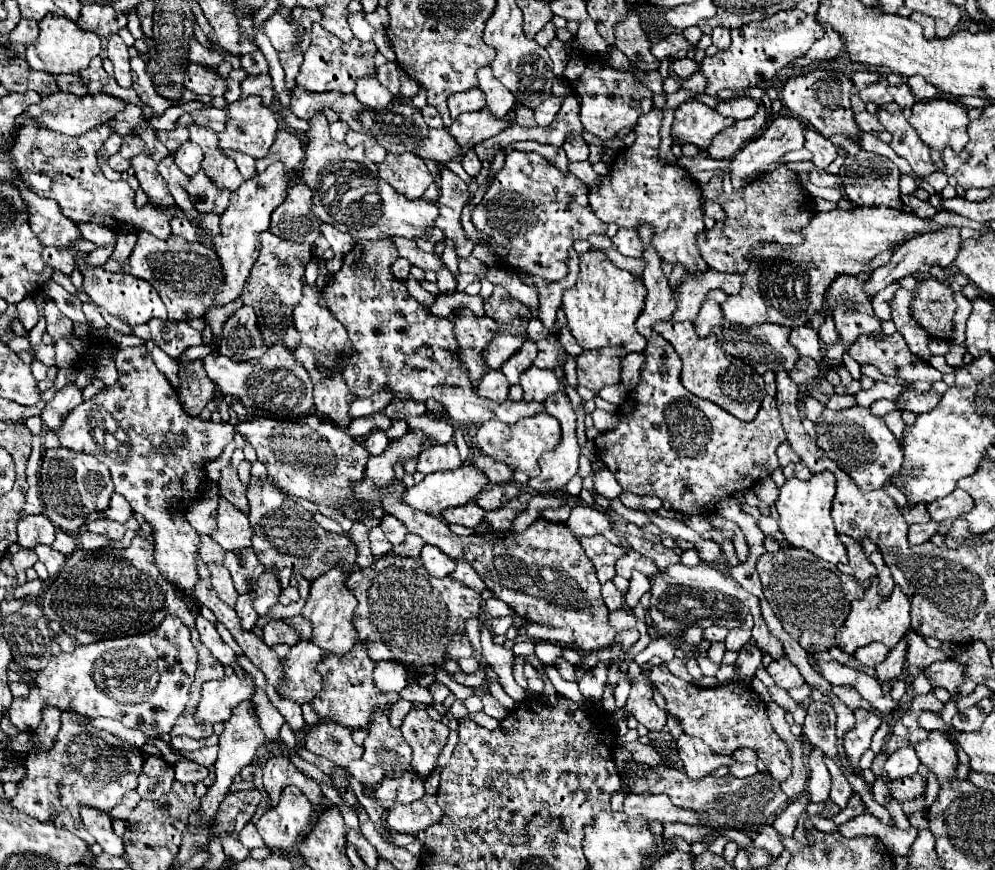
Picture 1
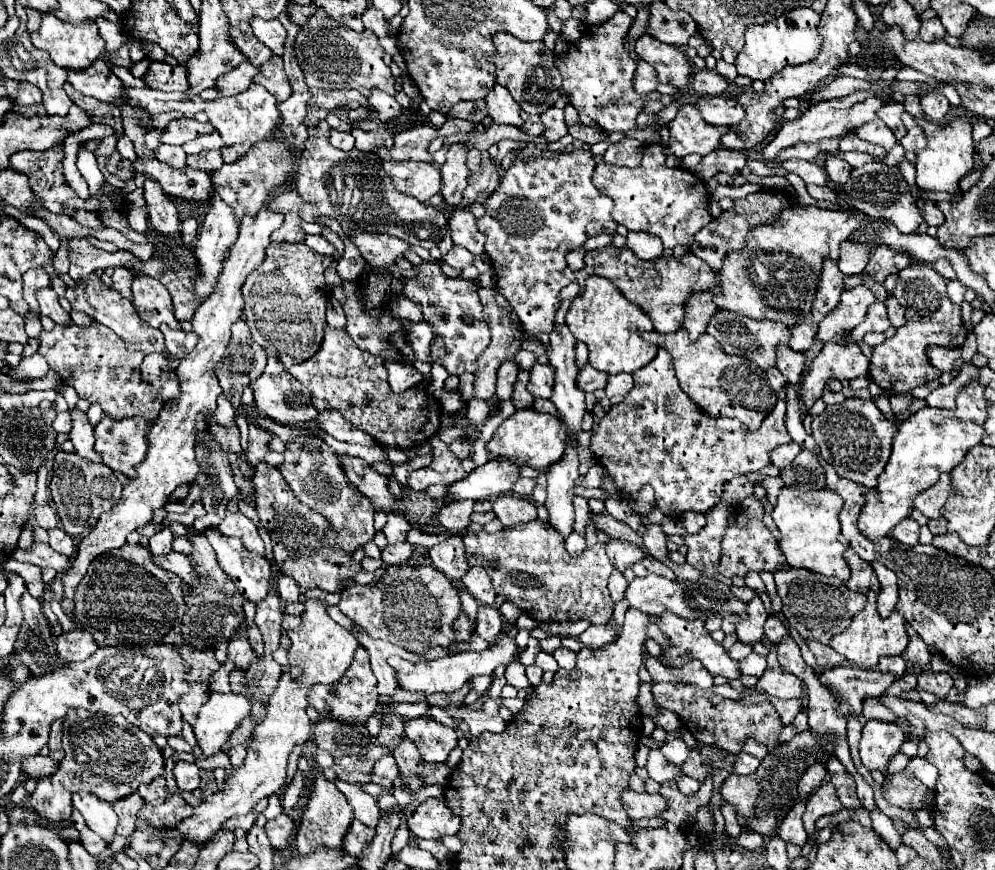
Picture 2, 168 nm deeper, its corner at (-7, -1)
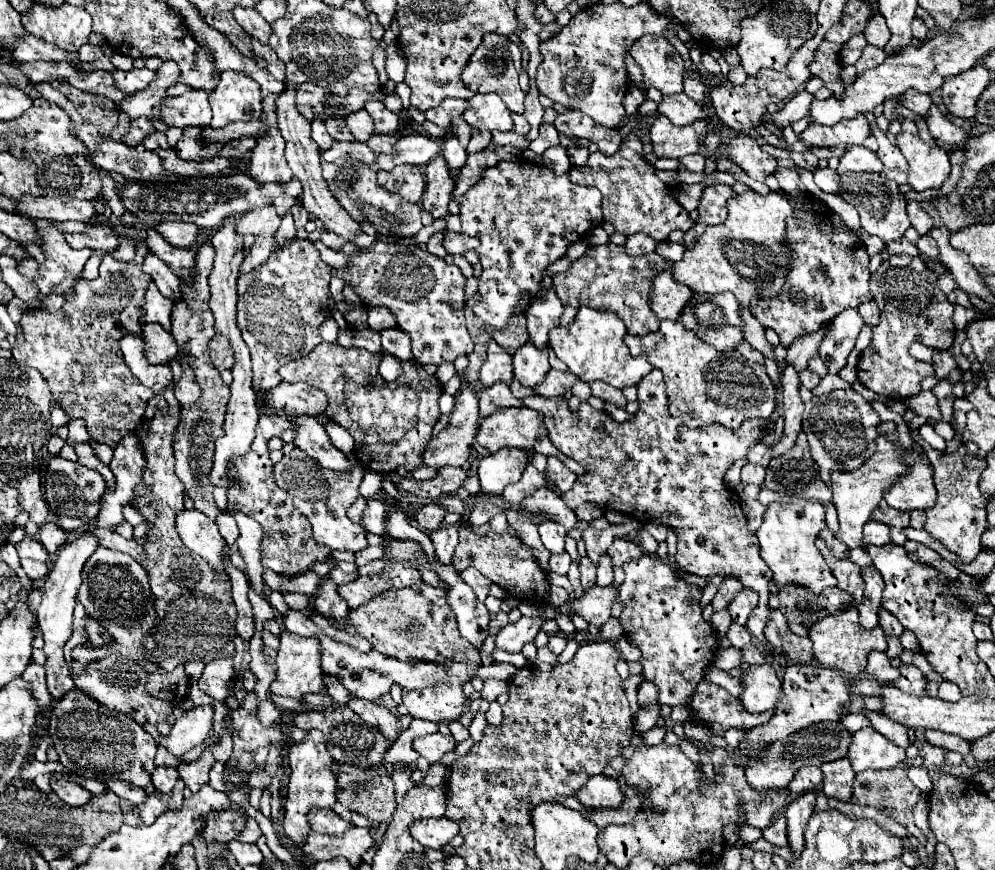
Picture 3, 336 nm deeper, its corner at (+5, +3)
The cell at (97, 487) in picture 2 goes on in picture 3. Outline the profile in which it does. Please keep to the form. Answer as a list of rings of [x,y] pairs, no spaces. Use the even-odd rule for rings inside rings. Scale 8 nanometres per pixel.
[[[56,455],[48,461],[44,479],[46,479],[46,483],[44,483],[46,501],[52,509],[52,513],[58,517],[58,525],[64,531],[68,531],[68,533],[78,531],[78,529],[86,527],[98,515],[98,503],[106,491],[106,483],[104,483],[104,477],[100,477],[96,471]]]

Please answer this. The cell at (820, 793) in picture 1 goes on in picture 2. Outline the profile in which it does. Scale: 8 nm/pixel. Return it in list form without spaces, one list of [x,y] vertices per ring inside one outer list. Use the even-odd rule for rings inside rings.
[[[822,783],[806,801],[804,811],[804,829],[812,837],[816,831],[816,821],[826,813],[836,813],[842,807],[832,783]]]

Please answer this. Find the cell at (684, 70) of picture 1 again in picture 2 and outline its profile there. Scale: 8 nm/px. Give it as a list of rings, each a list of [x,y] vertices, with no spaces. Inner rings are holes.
[[[714,69],[696,71],[692,77],[692,89],[698,95],[724,95],[724,79]]]

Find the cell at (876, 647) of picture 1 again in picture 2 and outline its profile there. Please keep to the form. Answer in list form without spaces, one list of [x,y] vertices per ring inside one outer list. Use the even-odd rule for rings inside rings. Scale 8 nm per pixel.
[[[888,657],[888,659],[880,659],[878,671],[890,673],[890,675],[894,675],[896,679],[902,679],[904,673],[906,673],[906,661],[904,661],[904,657]]]

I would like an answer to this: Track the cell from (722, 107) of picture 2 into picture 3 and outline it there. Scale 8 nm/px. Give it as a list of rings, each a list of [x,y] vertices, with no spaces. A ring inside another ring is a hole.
[[[684,93],[664,97],[662,103],[658,105],[658,113],[666,115],[674,125],[690,125],[694,121],[708,117],[706,105],[698,105],[694,99],[688,99],[688,95]]]

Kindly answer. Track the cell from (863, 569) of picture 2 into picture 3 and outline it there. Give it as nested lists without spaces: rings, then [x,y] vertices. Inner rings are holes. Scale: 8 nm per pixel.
[[[818,541],[820,545],[820,551],[826,559],[826,563],[830,565],[834,577],[838,579],[838,587],[848,591],[850,595],[858,595],[864,591],[864,581],[862,581],[862,575],[860,575],[860,567],[856,563],[852,563],[850,559],[838,559],[830,547],[826,547],[822,541]]]

